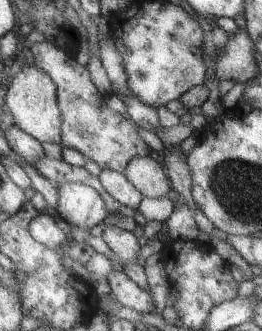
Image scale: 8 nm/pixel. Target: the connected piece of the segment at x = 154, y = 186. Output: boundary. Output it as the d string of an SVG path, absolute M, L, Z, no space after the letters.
M157 155L135 157L128 166L127 178L131 184L147 198L165 196L169 190L169 181L163 168L157 164Z

